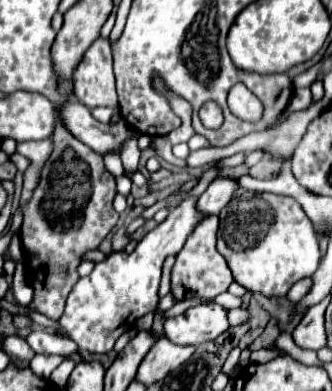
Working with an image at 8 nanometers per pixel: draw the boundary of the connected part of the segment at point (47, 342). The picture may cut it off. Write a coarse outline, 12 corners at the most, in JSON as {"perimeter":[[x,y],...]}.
{"perimeter":[[32,330],[26,340],[36,354],[72,356],[74,340]]}

